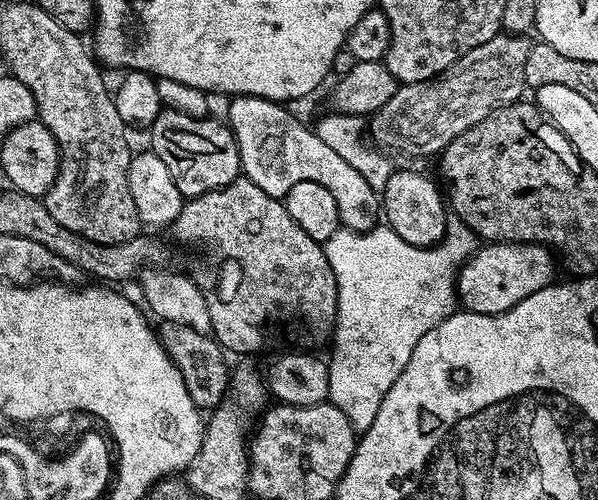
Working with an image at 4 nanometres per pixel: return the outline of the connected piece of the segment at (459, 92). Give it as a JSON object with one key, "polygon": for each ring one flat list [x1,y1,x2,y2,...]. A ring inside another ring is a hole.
{"polygon":[[501,32,486,44,466,52,466,56,441,72,439,78,401,85,384,108,371,115,371,141,385,142,389,151,439,155,466,128,478,124,490,112,525,97,524,69,526,56,532,51,528,40]]}

